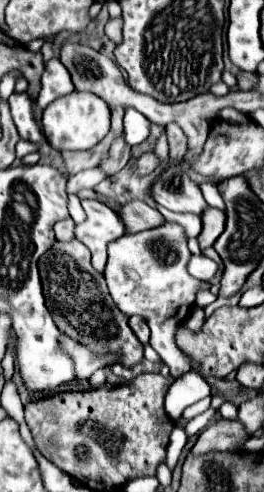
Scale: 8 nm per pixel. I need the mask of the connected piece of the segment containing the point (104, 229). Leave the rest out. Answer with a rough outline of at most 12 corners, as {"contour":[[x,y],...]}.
{"contour":[[82,200],[88,218],[76,238],[92,252],[104,272],[106,246],[124,234],[112,208]]}

